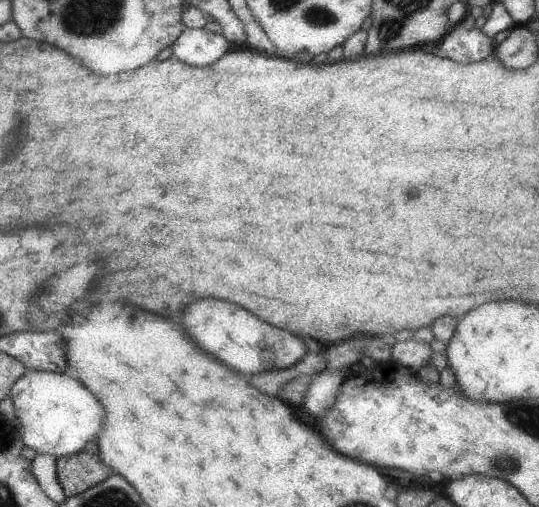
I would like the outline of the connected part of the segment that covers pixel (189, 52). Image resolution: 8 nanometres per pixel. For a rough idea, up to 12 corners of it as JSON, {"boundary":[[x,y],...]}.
{"boundary":[[185,28],[171,45],[172,57],[210,65],[230,42],[204,28]]}

